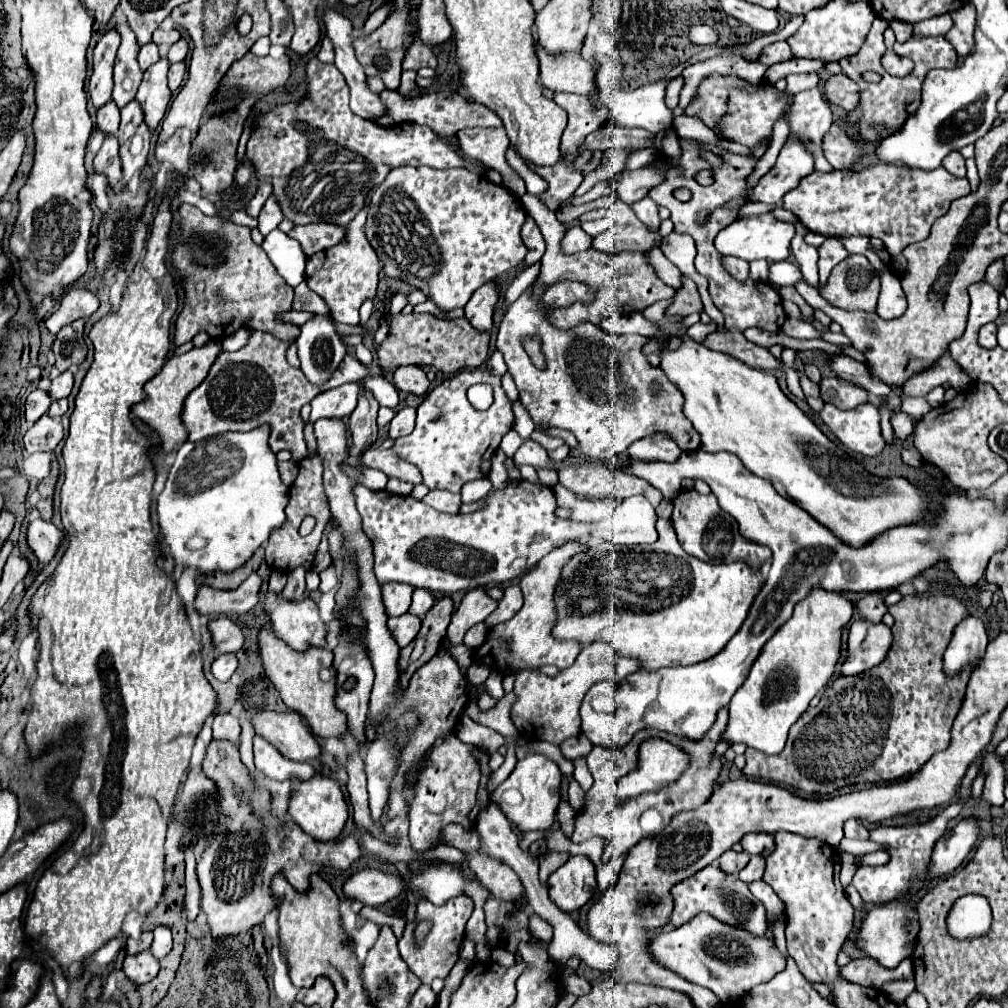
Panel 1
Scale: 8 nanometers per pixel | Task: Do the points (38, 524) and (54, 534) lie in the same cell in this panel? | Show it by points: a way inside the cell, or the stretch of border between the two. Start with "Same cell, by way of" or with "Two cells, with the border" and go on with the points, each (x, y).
Same cell, by way of (46, 529)

